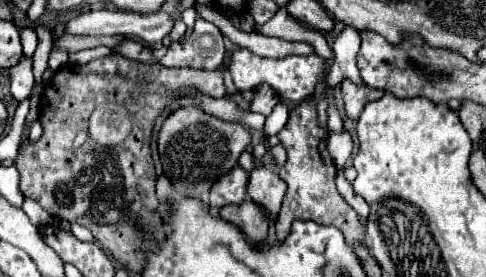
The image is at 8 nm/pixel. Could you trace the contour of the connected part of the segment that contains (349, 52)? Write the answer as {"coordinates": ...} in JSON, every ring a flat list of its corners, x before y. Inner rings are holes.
{"coordinates":[[344,27,338,37,334,39,332,45,334,53,336,53,336,61,334,61,334,71,328,77,328,87,334,91,336,87,340,87,340,83,344,81,352,81,354,85,364,85,360,71,356,67,356,53,360,49,360,35,356,29,352,27]]}

